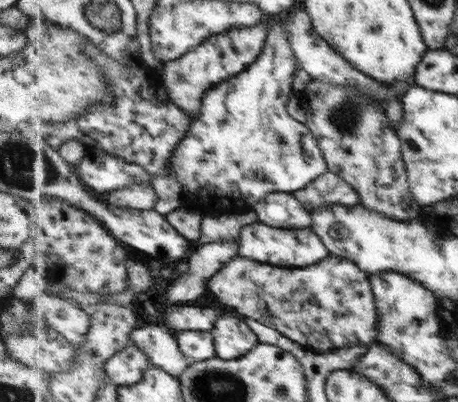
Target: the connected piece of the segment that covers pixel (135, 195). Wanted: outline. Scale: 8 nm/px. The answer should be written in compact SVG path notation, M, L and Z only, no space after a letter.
M133 185L128 189L116 190L106 195L111 207L122 207L136 210L154 210L158 201L158 194L152 186Z

